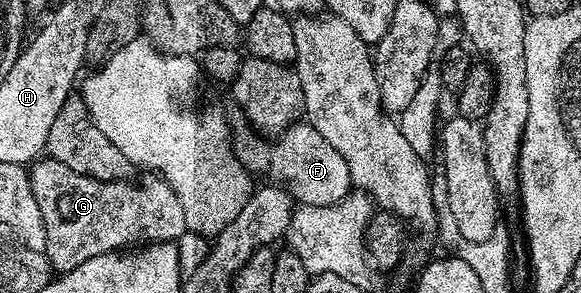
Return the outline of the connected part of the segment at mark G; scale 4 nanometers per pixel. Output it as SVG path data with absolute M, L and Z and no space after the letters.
M38 159L32 162L28 174L35 203L39 203L39 215L43 215L43 252L49 260L50 270L58 274L79 267L79 263L87 263L87 259L95 259L95 255L121 251L126 247L137 247L142 243L173 243L178 240L176 237L186 236L183 203L179 203L171 186L160 175L145 175L147 177L138 185L132 185L132 180L129 179L100 181L87 175L79 175L71 171L71 167L63 167L63 163L52 159Z

